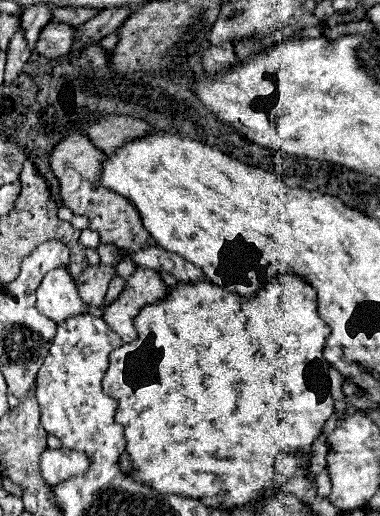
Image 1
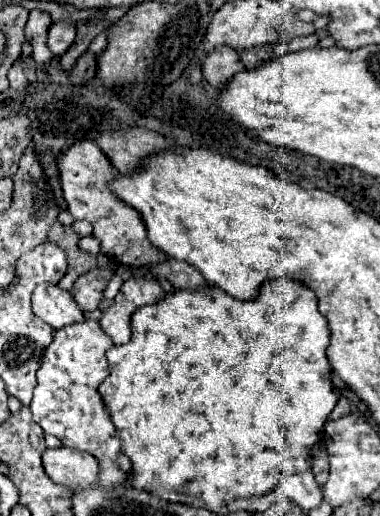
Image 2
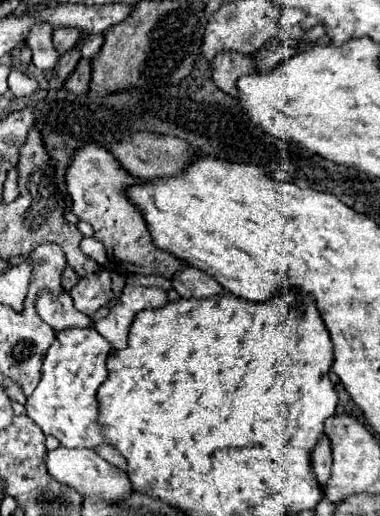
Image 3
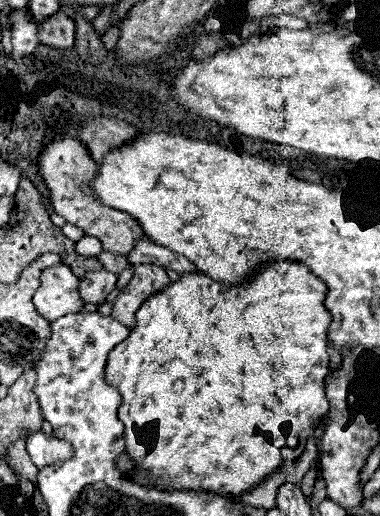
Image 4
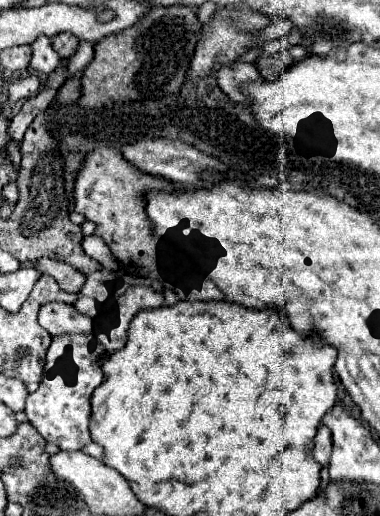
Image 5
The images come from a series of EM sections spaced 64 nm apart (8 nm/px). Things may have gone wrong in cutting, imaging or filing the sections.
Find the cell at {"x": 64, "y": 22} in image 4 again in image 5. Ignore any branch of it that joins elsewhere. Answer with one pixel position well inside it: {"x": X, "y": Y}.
{"x": 64, "y": 44}

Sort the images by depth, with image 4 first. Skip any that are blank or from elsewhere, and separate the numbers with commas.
4, 1, 2, 3, 5

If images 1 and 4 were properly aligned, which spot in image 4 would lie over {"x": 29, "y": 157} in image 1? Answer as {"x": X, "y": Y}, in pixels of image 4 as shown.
{"x": 28, "y": 162}

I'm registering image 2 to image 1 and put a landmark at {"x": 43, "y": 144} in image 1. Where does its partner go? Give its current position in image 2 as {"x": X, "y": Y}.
{"x": 42, "y": 143}

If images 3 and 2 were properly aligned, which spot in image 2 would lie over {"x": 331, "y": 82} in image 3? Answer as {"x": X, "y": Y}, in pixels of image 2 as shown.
{"x": 328, "y": 86}

